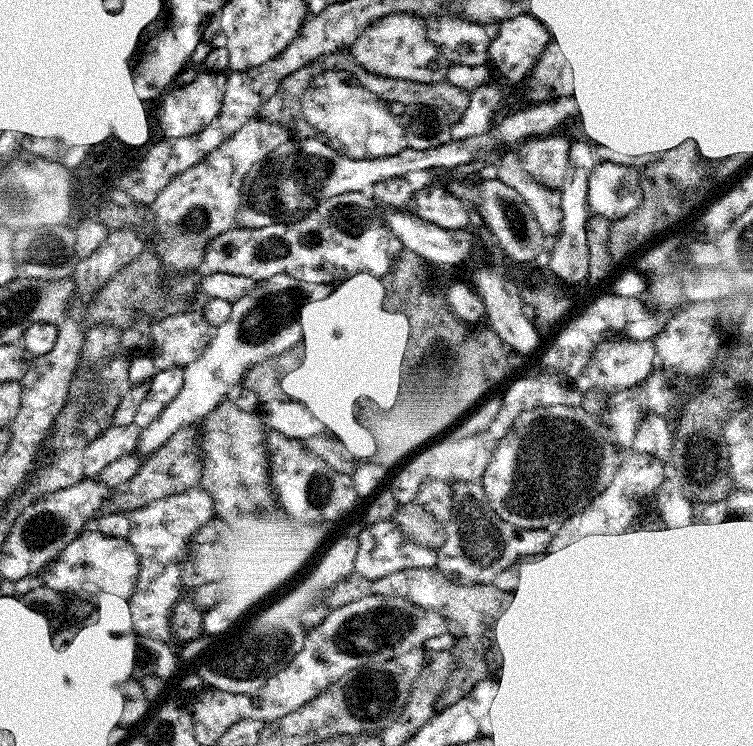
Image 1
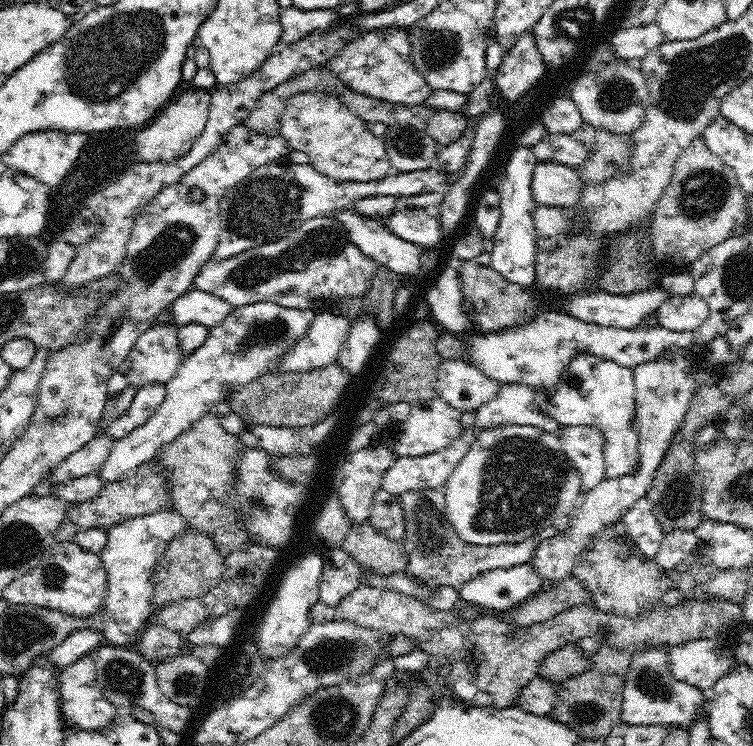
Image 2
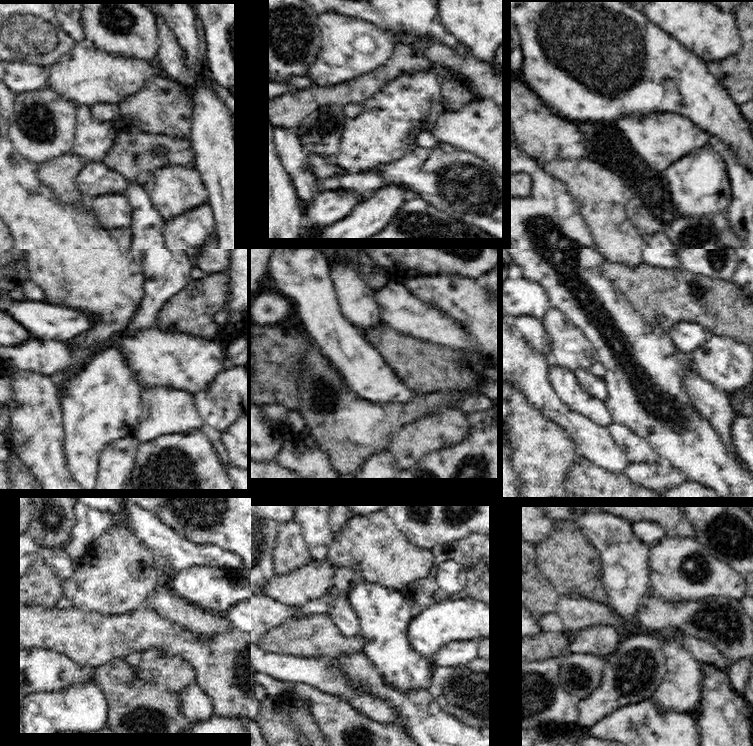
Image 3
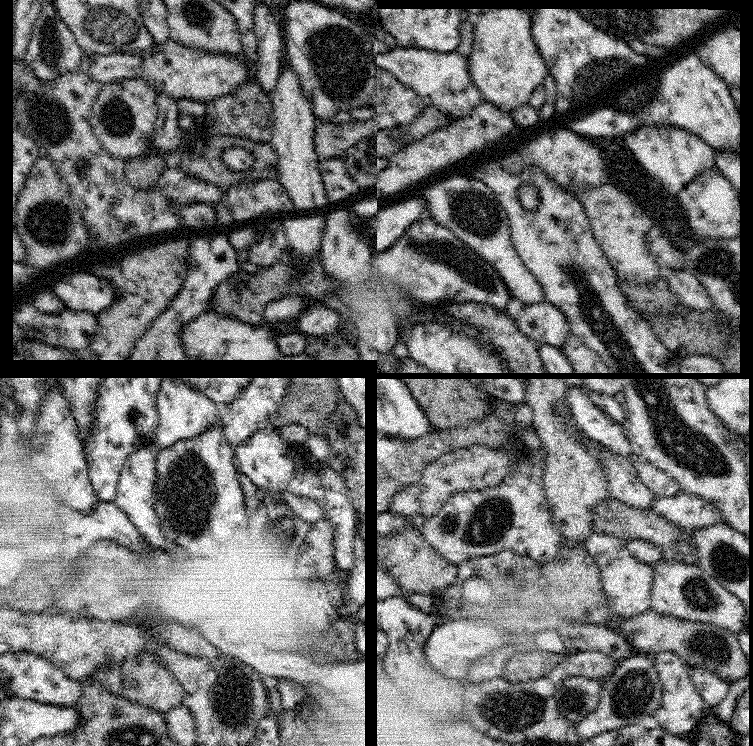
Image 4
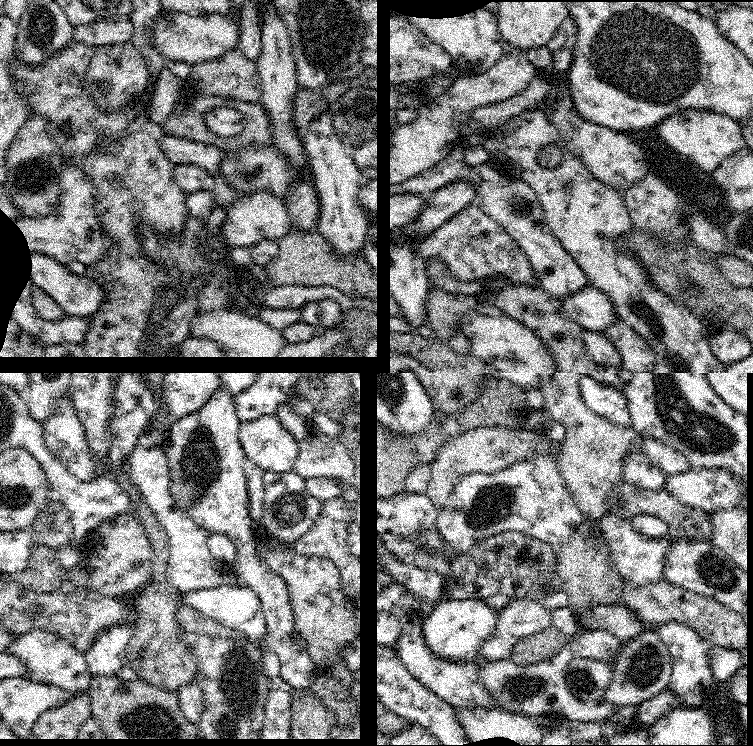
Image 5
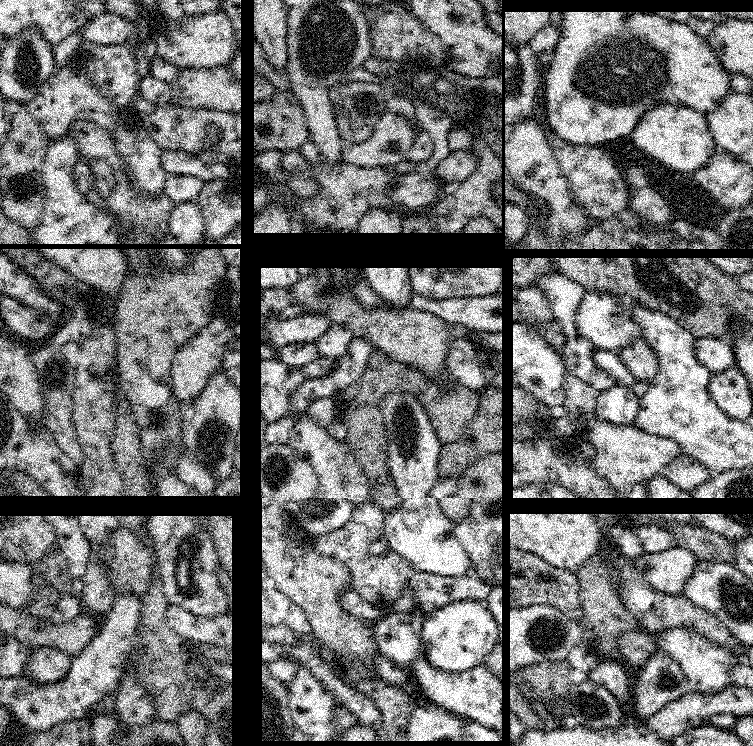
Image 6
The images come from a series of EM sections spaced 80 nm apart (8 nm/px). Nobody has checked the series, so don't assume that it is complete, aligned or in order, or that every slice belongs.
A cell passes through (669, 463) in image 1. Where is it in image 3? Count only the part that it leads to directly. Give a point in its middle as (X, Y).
(104, 403)

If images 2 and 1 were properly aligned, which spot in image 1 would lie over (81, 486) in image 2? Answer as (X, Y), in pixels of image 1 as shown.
(111, 472)

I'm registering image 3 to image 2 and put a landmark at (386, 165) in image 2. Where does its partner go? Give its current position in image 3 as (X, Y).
(346, 148)

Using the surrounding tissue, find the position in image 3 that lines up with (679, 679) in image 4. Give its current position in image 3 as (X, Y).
(684, 654)

